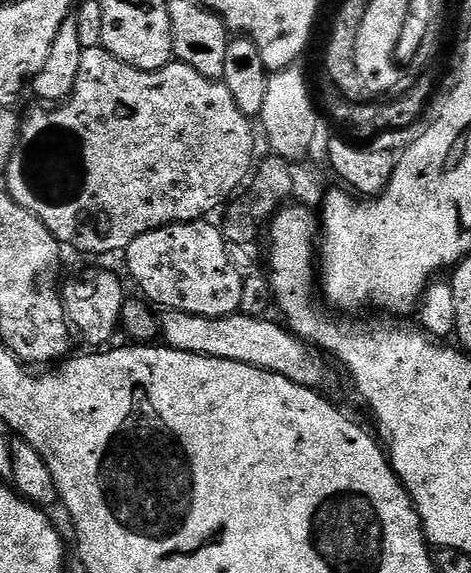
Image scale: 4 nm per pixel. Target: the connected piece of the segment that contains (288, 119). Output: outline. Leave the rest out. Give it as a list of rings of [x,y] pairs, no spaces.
[[[292,67],[272,72],[269,76],[269,91],[265,95],[265,107],[259,112],[259,119],[265,123],[269,133],[272,150],[288,163],[304,160],[315,141],[315,132],[319,129],[319,117],[315,114],[315,105],[311,102],[311,93],[307,90],[307,77]]]

